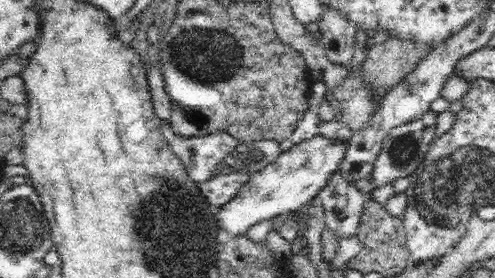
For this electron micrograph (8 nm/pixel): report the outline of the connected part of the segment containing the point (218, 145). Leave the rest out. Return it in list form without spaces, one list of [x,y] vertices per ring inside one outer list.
[[[162,118],[160,126],[168,144],[183,162],[188,177],[195,183],[210,181],[224,164],[224,158],[236,154],[236,148],[242,143],[227,132],[180,139],[169,121]]]

